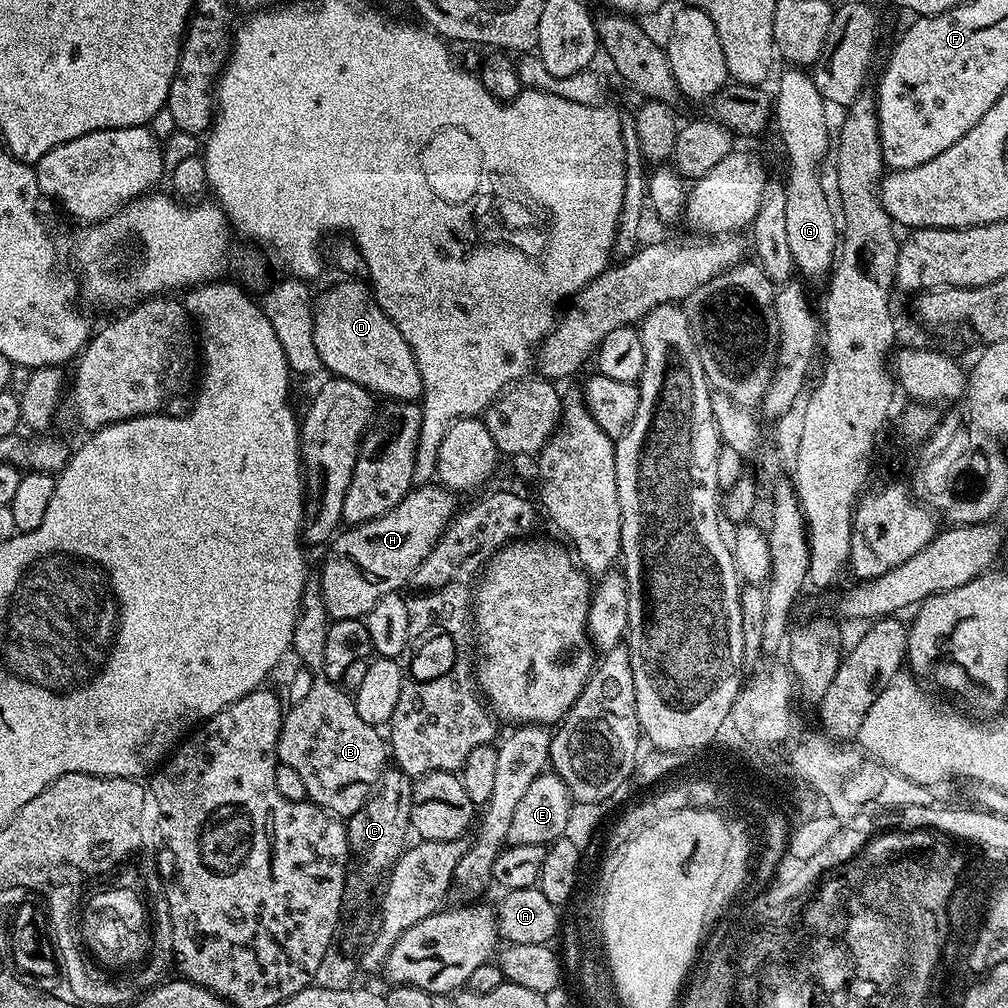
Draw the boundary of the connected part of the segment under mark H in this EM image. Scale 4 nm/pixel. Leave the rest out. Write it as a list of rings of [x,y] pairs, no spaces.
[[[416,486],[405,494],[398,506],[394,506],[386,514],[370,522],[345,527],[327,545],[328,553],[324,556],[324,565],[321,566],[318,575],[321,596],[329,617],[332,620],[359,620],[367,617],[369,610],[383,596],[391,592],[400,592],[407,585],[416,567],[430,554],[440,535],[446,531],[452,517],[456,515],[456,496],[455,491],[443,486]]]

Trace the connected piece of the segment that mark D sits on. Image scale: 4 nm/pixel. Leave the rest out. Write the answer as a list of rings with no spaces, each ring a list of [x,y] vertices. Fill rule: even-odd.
[[[356,278],[341,281],[326,289],[312,309],[314,344],[323,367],[333,377],[354,382],[377,397],[388,396],[384,398],[392,402],[419,401],[424,387],[406,338],[380,308],[367,283],[359,284]]]

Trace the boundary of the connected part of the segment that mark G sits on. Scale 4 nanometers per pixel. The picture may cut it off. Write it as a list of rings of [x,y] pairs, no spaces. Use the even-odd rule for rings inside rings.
[[[788,66],[781,74],[774,91],[774,128],[780,131],[780,140],[784,143],[784,152],[788,155],[788,184],[783,185],[786,194],[786,239],[790,245],[790,254],[796,263],[795,271],[810,279],[827,277],[834,267],[838,255],[838,220],[832,217],[832,208],[828,205],[828,196],[820,185],[820,163],[824,155],[830,152],[830,132],[828,136],[828,116],[824,113],[826,101],[818,90],[815,79],[808,76],[803,67]]]

